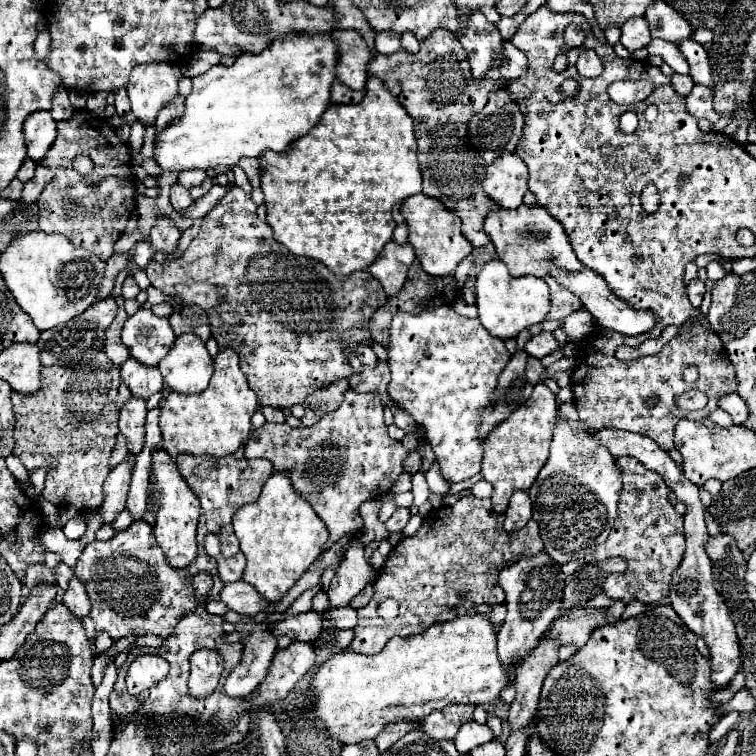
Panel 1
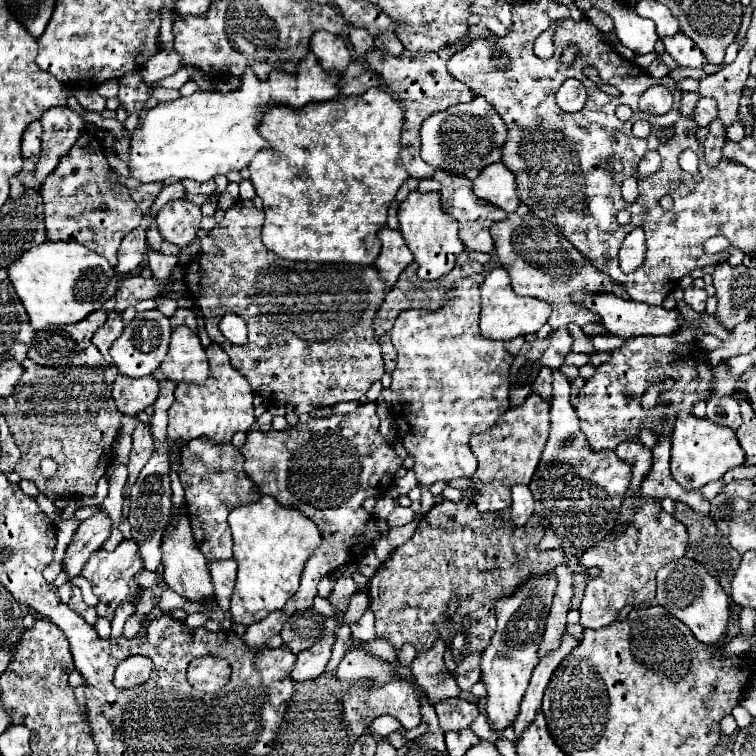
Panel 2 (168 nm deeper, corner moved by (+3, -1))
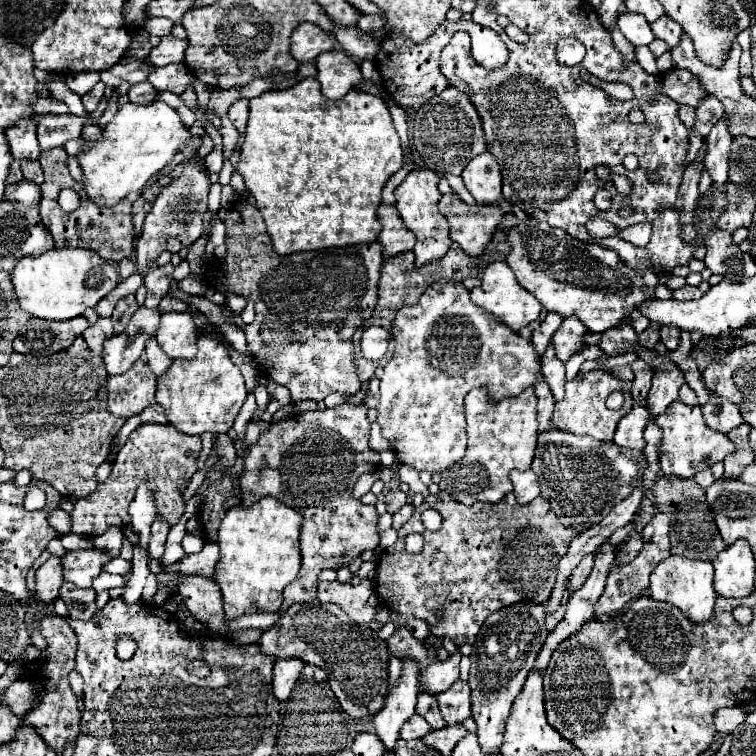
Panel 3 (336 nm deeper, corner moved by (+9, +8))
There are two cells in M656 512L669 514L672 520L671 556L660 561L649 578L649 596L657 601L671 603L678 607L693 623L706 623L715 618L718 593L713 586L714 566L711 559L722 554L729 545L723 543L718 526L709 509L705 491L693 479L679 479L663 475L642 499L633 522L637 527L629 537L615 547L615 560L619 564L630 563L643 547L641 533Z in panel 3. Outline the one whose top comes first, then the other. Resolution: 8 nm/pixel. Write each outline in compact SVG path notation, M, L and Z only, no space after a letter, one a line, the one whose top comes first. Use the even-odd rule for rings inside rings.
M663 475L642 499L638 512L633 518L637 527L632 530L624 542L615 547L615 560L619 564L630 563L630 560L636 558L643 547L642 528L649 523L656 512L664 512L671 517L673 524L671 528L671 555L688 557L693 560L713 559L729 547L723 543L714 515L709 509L705 491L693 479L679 479L673 475Z
M671 555L660 561L649 578L649 596L657 601L671 603L678 607L693 623L706 623L715 618L718 593L713 586L714 566L711 559L693 560Z

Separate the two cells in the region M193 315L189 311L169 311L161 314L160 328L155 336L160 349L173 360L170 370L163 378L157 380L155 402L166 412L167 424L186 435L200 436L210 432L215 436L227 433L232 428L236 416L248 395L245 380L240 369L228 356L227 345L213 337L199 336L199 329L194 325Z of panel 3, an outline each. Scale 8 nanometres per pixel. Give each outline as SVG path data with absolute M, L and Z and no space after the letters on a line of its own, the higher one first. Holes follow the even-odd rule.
M189 311L161 314L160 328L155 336L160 349L172 360L191 361L197 353L199 329Z
M199 336L194 359L191 361L173 360L170 370L163 378L157 380L155 402L166 412L167 424L174 426L177 431L193 436L200 436L205 431L209 431L218 436L227 433L232 428L249 392L244 385L245 380L240 369L232 363L226 348L227 345L223 342L219 343L213 337Z

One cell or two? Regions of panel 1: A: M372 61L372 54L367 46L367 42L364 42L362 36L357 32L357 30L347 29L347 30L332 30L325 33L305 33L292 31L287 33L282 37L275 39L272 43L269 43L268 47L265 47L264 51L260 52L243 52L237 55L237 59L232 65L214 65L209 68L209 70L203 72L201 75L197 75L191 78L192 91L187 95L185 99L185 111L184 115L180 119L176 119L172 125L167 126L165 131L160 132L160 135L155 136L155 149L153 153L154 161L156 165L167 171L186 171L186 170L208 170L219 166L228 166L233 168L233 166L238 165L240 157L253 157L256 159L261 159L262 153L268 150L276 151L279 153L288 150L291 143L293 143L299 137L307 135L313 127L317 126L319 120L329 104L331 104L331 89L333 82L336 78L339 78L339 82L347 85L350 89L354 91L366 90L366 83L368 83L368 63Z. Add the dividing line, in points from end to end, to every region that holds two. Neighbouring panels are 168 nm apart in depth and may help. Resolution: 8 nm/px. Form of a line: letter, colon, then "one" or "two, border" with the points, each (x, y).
A: two, border (335, 29), (334, 39), (338, 45), (337, 77)

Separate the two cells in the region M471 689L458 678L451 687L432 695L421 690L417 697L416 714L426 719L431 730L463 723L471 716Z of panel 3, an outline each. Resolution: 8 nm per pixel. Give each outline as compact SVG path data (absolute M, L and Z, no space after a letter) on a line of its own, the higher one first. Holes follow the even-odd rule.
M458 678L446 691L436 694L436 698L447 725L463 723L471 716L471 689L468 682Z
M421 690L417 697L416 714L426 719L431 730L447 727L446 720L442 716L440 706L438 706L436 695Z

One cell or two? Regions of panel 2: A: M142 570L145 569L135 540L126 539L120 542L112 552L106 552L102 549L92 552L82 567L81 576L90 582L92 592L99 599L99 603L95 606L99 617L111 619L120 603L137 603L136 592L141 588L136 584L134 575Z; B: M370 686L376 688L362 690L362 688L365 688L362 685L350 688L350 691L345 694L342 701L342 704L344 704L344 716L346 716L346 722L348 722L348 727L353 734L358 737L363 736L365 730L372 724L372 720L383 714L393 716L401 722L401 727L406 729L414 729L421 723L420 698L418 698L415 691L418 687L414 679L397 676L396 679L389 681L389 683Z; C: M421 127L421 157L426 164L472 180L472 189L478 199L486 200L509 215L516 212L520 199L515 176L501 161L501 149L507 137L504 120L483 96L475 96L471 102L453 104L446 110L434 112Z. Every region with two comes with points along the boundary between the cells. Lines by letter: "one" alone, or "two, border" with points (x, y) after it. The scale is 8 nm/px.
A: one
B: one
C: two, border (501, 161), (488, 164), (473, 181)

